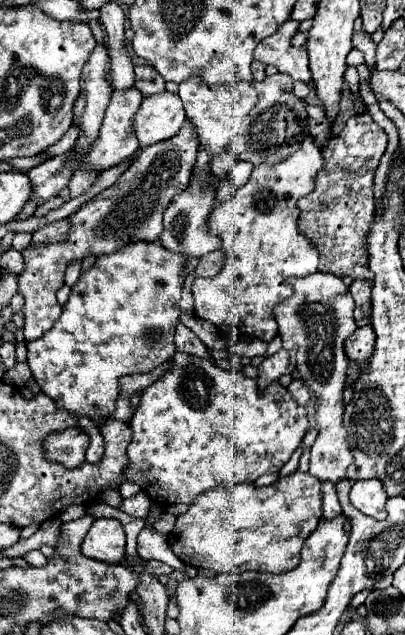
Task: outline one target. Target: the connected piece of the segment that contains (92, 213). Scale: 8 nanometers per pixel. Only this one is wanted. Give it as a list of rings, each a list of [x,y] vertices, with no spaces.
[[[186,120],[174,138],[156,142],[140,150],[132,166],[120,176],[120,182],[112,184],[92,200],[84,202],[72,216],[68,216],[70,230],[66,240],[44,244],[30,242],[22,250],[26,266],[16,276],[16,280],[18,292],[26,300],[24,336],[28,342],[44,336],[60,318],[56,292],[60,290],[60,286],[64,286],[64,272],[68,264],[84,260],[84,256],[108,256],[108,252],[118,252],[130,242],[158,242],[164,228],[164,210],[174,200],[174,196],[178,196],[178,192],[184,192],[184,188],[188,186],[192,168],[196,164],[196,154],[198,138],[192,124]]]

